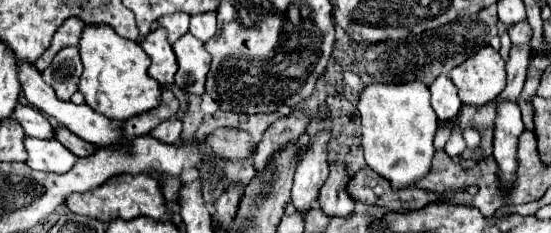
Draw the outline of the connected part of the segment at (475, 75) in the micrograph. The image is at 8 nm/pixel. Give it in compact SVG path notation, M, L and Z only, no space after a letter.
M492 46L482 48L474 58L462 62L462 66L450 72L462 104L484 106L494 100L506 86L506 70L500 52Z

